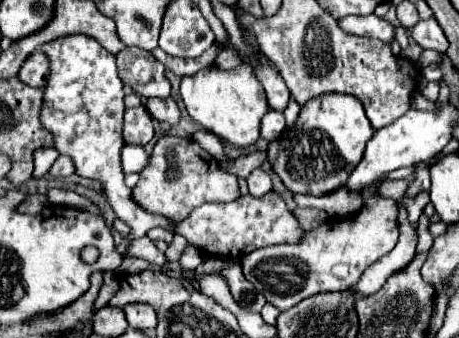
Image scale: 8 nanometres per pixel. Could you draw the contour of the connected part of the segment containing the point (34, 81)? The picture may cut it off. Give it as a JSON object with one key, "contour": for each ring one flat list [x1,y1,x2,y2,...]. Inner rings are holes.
{"contour":[[36,50,34,54,30,54,30,56,24,60,24,64,22,64,20,72,18,72,18,78,20,78,22,82,26,82,28,86,42,88,42,86,46,86,46,74,48,74,46,56,44,56,40,50]]}

